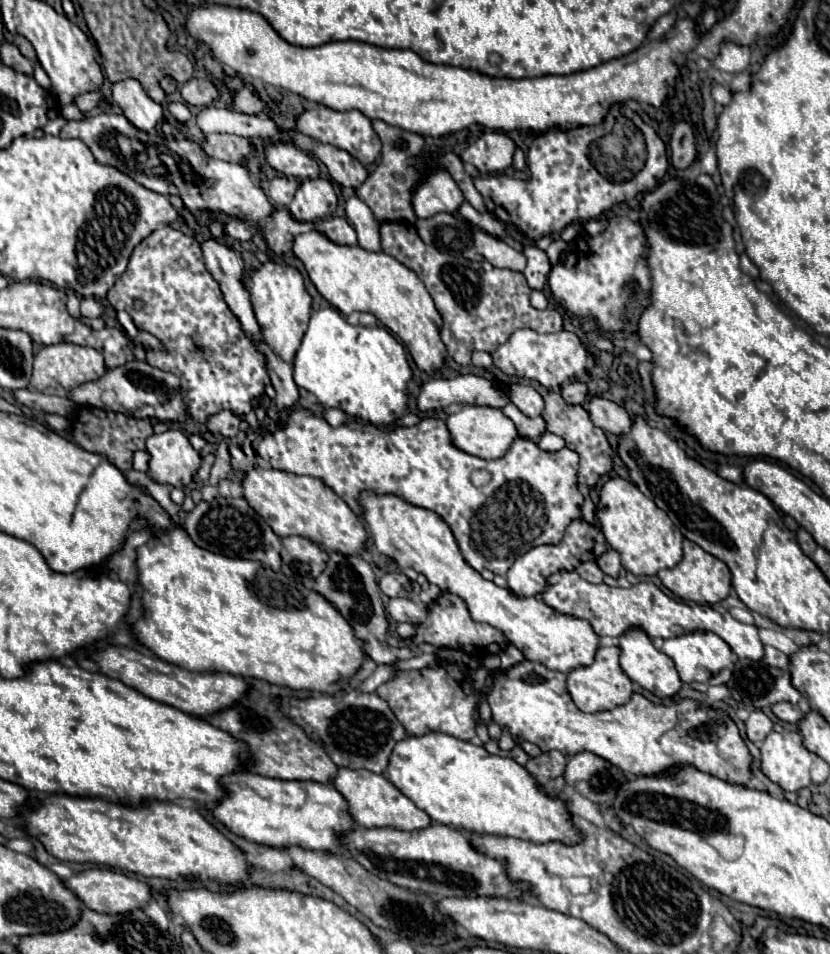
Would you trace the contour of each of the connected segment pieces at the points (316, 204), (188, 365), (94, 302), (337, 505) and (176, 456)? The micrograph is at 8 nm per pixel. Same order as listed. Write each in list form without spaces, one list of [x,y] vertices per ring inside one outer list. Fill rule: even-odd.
[[[322,177],[302,179],[288,211],[298,221],[320,221],[336,211],[336,193],[330,181]]]
[[[162,227],[162,229],[154,231],[150,237],[146,237],[146,239],[134,249],[134,253],[132,253],[132,257],[130,257],[130,263],[128,263],[128,269],[116,279],[114,287],[108,291],[108,301],[110,301],[110,305],[112,305],[116,311],[126,311],[126,313],[132,317],[132,321],[136,323],[136,327],[138,327],[140,331],[148,331],[148,333],[152,333],[154,337],[158,337],[158,339],[164,343],[166,353],[146,351],[146,361],[148,361],[152,367],[158,367],[158,369],[162,369],[162,371],[170,371],[170,373],[174,373],[176,377],[180,377],[182,389],[184,389],[184,401],[186,401],[188,411],[190,411],[190,415],[192,415],[194,421],[206,423],[206,419],[208,419],[210,415],[214,415],[214,413],[218,413],[218,411],[222,411],[222,409],[230,409],[230,411],[234,411],[234,413],[240,415],[240,417],[244,417],[248,411],[254,409],[254,401],[264,393],[266,383],[270,383],[268,373],[264,371],[264,357],[256,351],[256,345],[244,335],[244,331],[240,329],[240,321],[238,321],[238,319],[232,315],[232,311],[228,309],[228,305],[226,305],[226,301],[224,301],[224,297],[222,297],[222,293],[220,293],[218,283],[214,281],[214,277],[212,277],[212,275],[208,273],[208,269],[204,267],[202,249],[200,249],[200,243],[198,243],[194,237],[188,237],[188,235],[180,233],[180,231],[174,231],[172,227]],[[134,299],[142,299],[142,301],[144,301],[144,307],[142,307],[140,311],[134,309],[134,305],[132,305]]]
[[[88,297],[88,299],[84,299],[82,301],[82,315],[84,317],[90,317],[90,319],[96,319],[96,317],[102,317],[104,315],[104,305],[102,305],[102,301],[100,299],[96,299],[96,297]]]
[[[254,467],[244,473],[242,491],[248,505],[272,527],[278,537],[308,537],[320,543],[326,551],[338,551],[342,555],[358,555],[366,543],[368,531],[362,521],[322,479],[280,469]]]
[[[168,429],[160,435],[146,439],[146,451],[150,453],[148,475],[156,483],[172,485],[178,489],[190,487],[196,469],[200,467],[200,455],[192,449],[188,437],[178,429]]]

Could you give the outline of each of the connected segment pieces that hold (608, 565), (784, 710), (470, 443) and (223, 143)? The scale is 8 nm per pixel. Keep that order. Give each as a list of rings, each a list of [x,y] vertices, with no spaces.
[[[616,551],[604,553],[604,555],[598,559],[598,567],[600,567],[606,575],[616,577],[616,579],[626,575],[626,571],[624,571],[624,567],[622,567],[622,563],[620,563],[620,555],[616,555]]]
[[[774,703],[772,705],[772,713],[778,719],[786,721],[786,723],[798,723],[800,721],[800,715],[802,715],[800,707],[798,705],[792,705],[792,703]]]
[[[464,405],[458,413],[448,415],[446,427],[450,431],[452,443],[470,455],[476,455],[480,459],[498,459],[504,455],[504,451],[510,447],[512,439],[518,435],[514,423],[494,407],[478,407],[478,405]]]
[[[206,135],[204,151],[216,159],[238,163],[252,153],[252,143],[238,135]]]

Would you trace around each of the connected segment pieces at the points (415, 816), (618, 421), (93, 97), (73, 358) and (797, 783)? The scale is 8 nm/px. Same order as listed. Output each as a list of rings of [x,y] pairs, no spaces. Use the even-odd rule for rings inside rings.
[[[338,767],[336,777],[332,779],[336,791],[348,801],[348,813],[360,827],[396,827],[406,831],[424,829],[430,825],[430,817],[418,809],[406,795],[402,795],[384,775],[372,773],[368,769],[348,769]]]
[[[590,395],[588,399],[588,415],[592,423],[604,431],[610,431],[614,435],[628,433],[632,419],[628,413],[614,401],[608,401],[600,395]]]
[[[100,91],[80,95],[76,97],[74,103],[82,112],[88,112],[101,104],[108,105],[107,100]]]
[[[58,343],[42,347],[34,357],[34,373],[30,385],[38,391],[54,391],[54,393],[70,393],[82,383],[96,381],[106,373],[106,363],[100,351],[92,347],[80,347],[72,343]]]
[[[772,731],[762,747],[762,773],[778,783],[784,791],[798,791],[808,787],[810,781],[810,767],[812,767],[812,753],[802,745],[800,733],[776,733]]]

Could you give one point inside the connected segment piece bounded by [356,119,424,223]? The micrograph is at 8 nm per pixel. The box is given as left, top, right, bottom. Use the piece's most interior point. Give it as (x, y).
(388, 191)

